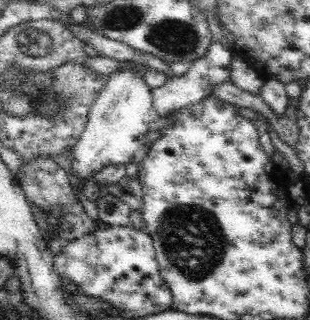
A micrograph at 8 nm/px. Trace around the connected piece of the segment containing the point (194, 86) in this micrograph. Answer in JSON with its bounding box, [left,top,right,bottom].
[152,40,230,117]

